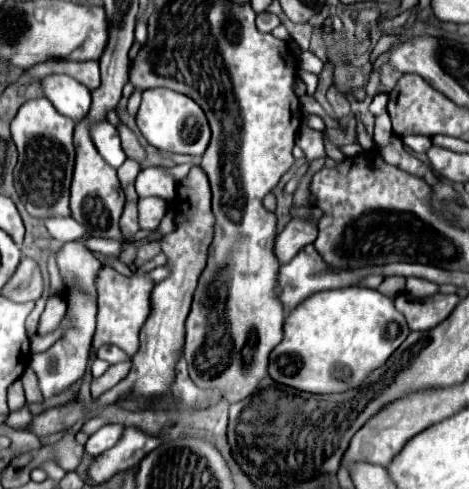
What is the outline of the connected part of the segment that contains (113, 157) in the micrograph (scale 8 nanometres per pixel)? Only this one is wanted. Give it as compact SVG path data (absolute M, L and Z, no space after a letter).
M99 122L91 128L91 138L93 138L99 154L103 156L103 160L107 160L109 166L119 168L125 162L127 156L121 148L119 132L115 126L111 126L109 122Z

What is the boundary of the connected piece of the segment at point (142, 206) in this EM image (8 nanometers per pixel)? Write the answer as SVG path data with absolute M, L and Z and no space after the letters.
M157 196L139 198L139 226L141 230L155 230L167 212L167 202Z

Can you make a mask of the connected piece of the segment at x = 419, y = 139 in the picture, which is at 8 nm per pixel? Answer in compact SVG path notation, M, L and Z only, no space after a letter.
M411 134L411 136L403 136L401 138L405 146L409 146L413 152L425 152L431 146L431 138L429 136L421 136L421 134Z

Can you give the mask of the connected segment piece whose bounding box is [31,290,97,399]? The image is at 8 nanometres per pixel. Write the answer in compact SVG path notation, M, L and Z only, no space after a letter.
M75 290L67 296L67 304L69 304L67 312L71 316L71 328L49 350L31 356L31 368L35 370L40 390L45 399L61 394L65 388L69 388L73 382L77 382L85 374L85 368L87 368L89 346L91 346L91 338L95 332L97 304L91 298L87 298L85 294L75 292Z

